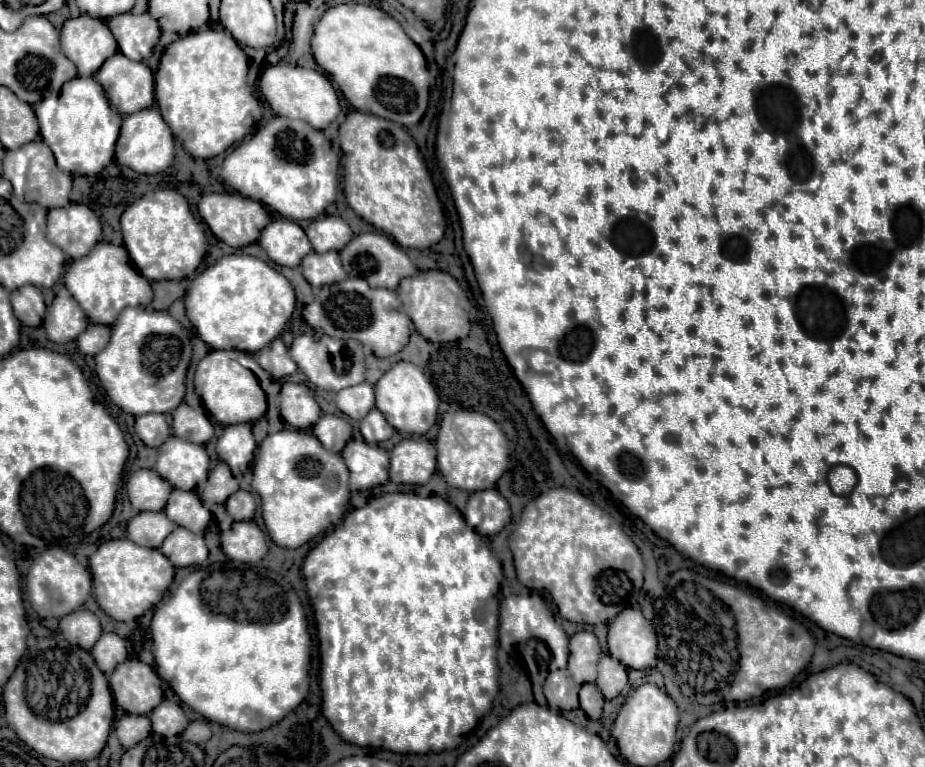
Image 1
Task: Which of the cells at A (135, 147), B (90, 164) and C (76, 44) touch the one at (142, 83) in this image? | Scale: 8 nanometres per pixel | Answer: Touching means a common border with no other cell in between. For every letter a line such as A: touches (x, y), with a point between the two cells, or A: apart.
A: touches (138, 110)
B: touches (106, 96)
C: touches (105, 62)

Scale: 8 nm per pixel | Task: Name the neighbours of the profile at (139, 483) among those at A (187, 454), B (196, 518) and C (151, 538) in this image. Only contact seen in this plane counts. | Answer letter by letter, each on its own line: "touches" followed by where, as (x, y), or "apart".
A: touches (163, 478)
B: touches (166, 502)
C: touches (149, 510)

